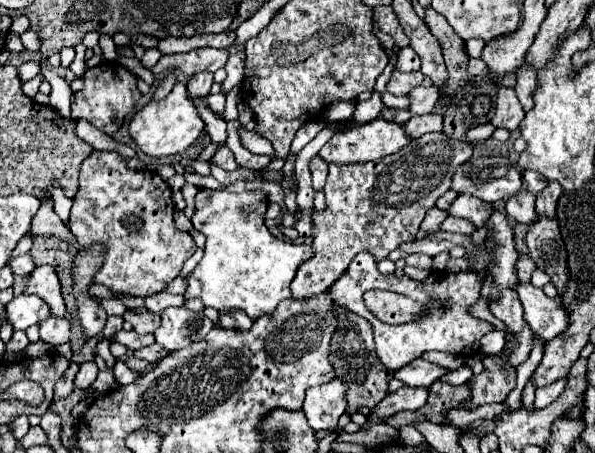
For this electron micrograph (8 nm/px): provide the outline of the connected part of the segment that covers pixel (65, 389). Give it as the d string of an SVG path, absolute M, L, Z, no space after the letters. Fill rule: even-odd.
M71 362L71 366L69 366L69 368L67 368L67 372L65 372L65 376L55 384L55 396L53 396L53 400L61 400L61 398L69 396L69 394L75 390L73 380L75 380L77 370L79 370L79 366Z

